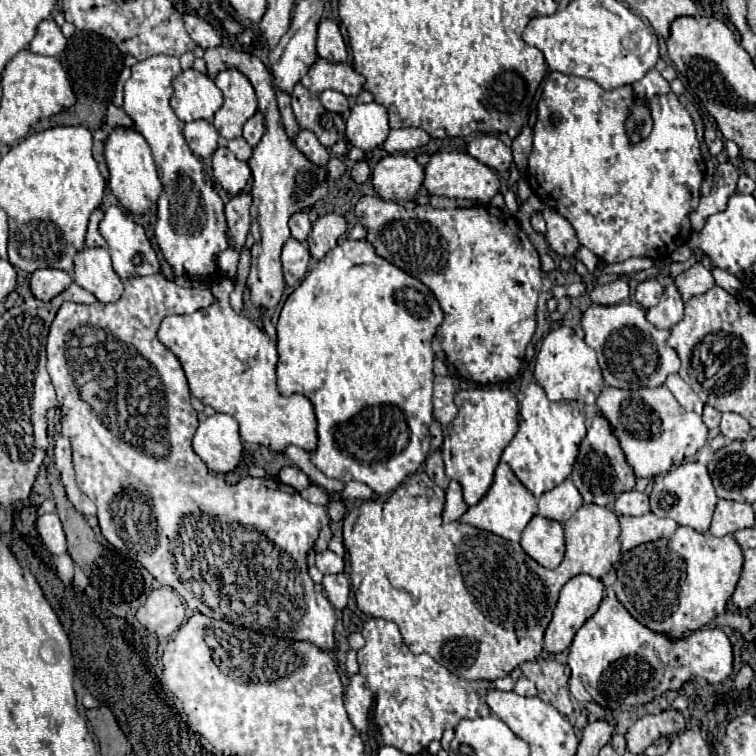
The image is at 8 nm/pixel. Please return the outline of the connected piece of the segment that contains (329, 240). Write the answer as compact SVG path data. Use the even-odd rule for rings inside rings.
M327 213L313 223L313 231L309 235L309 251L315 261L321 261L329 249L337 245L337 239L345 233L347 223L343 217L335 213Z

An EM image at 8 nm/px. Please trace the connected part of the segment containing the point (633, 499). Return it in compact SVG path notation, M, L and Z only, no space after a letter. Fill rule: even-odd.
M633 489L633 491L619 495L619 499L613 505L613 511L617 517L621 517L621 515L631 515L631 517L645 515L645 513L649 513L649 499L645 493L639 493Z

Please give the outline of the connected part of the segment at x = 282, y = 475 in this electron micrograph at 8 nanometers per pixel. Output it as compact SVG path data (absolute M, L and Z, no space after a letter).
M283 467L279 471L279 479L285 485L291 485L297 491L303 491L303 489L307 489L311 485L311 479L301 469L297 469L297 467Z

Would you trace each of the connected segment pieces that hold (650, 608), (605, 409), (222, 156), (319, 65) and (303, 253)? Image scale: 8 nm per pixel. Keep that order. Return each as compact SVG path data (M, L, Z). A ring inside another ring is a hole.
M677 527L671 539L657 539L627 551L617 565L617 581L613 585L617 599L639 623L669 639L683 639L689 633L703 629L715 615L721 615L729 597L735 591L743 567L743 553L733 535L713 537L711 533L697 533L691 527Z
M659 385L655 389L605 387L599 393L595 407L597 413L609 421L627 463L635 471L635 477L653 479L655 475L667 473L673 465L679 465L683 459L693 457L697 449L707 443L707 427L701 421L702 413L685 411L665 385Z
M219 145L213 153L213 175L225 191L237 195L243 191L251 177L251 169L245 161L239 161L225 145Z
M321 57L315 59L307 75L301 79L301 85L311 93L319 95L325 89L335 89L339 93L347 93L347 97L359 95L363 83L363 75L347 63L331 63Z
M289 237L285 241L283 253L281 253L281 263L283 263L283 275L285 275L287 285L297 285L305 277L309 259L311 259L309 251L303 243L299 243L293 237Z

